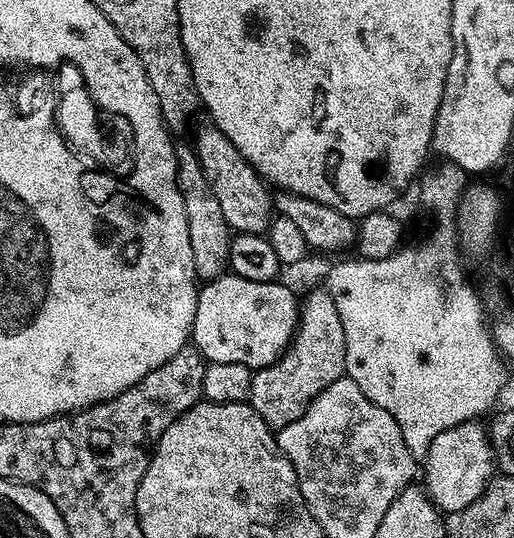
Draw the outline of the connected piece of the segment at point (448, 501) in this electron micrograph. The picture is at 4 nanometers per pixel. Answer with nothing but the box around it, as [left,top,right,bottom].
[422,419,493,515]

